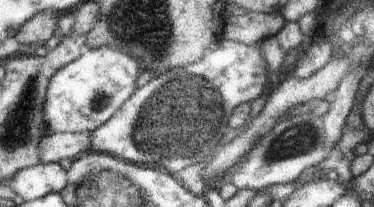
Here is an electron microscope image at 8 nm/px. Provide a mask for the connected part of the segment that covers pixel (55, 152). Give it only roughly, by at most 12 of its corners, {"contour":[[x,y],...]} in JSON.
{"contour":[[47,132],[42,165],[74,161],[90,150],[90,133]]}

